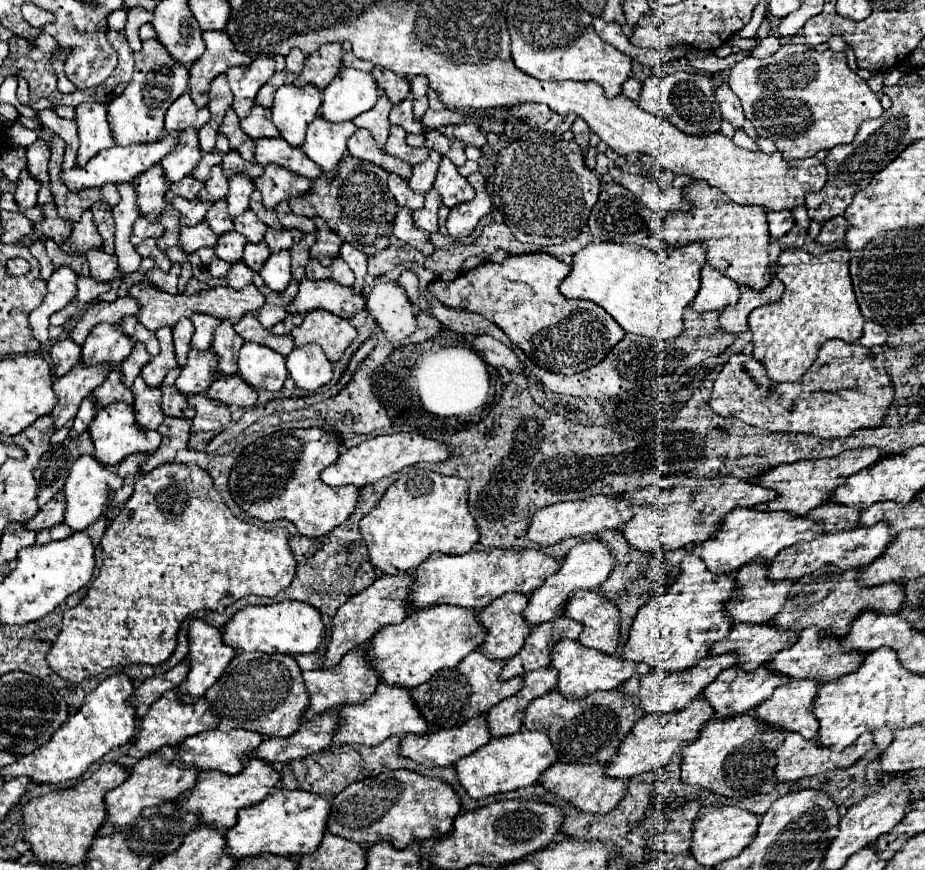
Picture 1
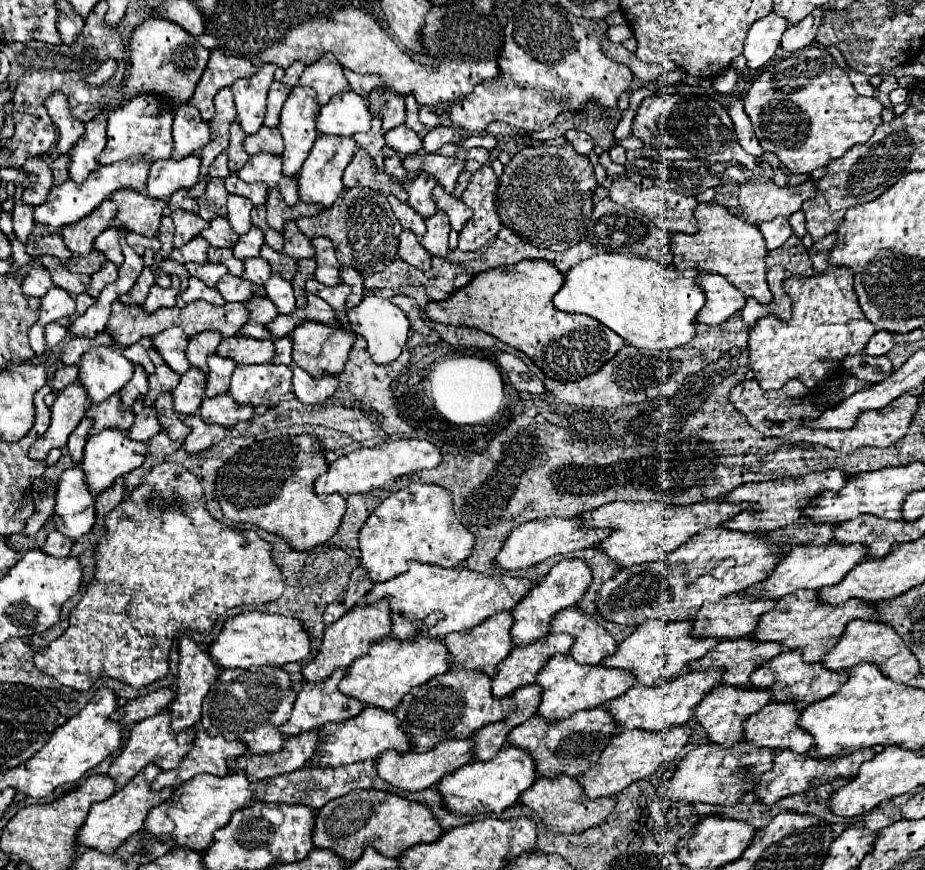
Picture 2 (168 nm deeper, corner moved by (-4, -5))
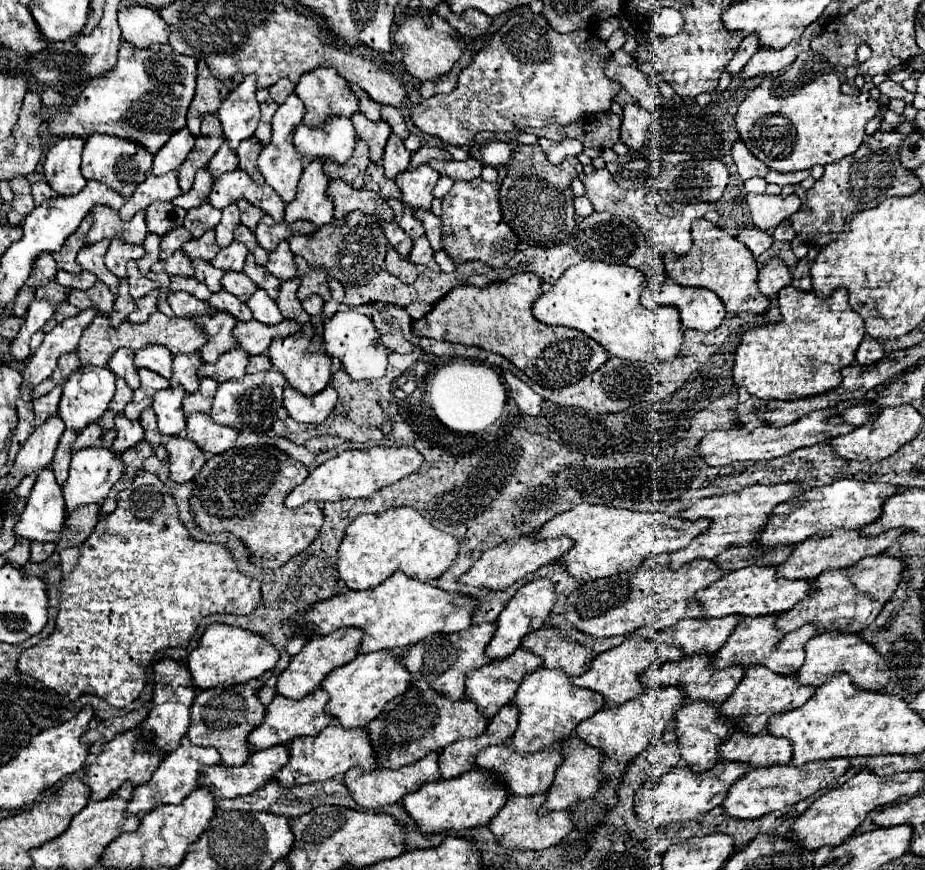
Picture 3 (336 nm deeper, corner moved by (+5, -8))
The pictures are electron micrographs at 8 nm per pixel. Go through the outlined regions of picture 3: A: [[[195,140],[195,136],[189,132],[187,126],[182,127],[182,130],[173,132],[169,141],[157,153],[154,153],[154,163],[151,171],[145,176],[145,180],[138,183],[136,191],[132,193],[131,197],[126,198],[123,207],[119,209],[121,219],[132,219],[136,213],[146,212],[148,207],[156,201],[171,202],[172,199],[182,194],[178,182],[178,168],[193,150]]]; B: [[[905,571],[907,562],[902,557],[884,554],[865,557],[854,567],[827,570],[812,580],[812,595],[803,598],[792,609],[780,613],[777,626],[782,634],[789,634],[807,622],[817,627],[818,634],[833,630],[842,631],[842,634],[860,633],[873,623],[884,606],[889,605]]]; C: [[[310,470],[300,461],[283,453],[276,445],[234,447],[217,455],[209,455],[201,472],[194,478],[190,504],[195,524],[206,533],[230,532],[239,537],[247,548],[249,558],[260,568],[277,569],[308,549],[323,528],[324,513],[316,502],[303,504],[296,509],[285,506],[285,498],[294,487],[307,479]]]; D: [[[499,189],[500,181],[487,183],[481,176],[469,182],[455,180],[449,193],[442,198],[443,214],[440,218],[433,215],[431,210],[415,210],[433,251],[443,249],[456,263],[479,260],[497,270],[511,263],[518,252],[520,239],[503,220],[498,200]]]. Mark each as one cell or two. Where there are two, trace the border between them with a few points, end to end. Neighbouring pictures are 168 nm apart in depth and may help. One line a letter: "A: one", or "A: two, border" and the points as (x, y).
A: two, border (177, 170), (170, 170), (159, 175), (150, 172)
B: one
C: one
D: two, border (441, 218), (442, 233), (442, 248)

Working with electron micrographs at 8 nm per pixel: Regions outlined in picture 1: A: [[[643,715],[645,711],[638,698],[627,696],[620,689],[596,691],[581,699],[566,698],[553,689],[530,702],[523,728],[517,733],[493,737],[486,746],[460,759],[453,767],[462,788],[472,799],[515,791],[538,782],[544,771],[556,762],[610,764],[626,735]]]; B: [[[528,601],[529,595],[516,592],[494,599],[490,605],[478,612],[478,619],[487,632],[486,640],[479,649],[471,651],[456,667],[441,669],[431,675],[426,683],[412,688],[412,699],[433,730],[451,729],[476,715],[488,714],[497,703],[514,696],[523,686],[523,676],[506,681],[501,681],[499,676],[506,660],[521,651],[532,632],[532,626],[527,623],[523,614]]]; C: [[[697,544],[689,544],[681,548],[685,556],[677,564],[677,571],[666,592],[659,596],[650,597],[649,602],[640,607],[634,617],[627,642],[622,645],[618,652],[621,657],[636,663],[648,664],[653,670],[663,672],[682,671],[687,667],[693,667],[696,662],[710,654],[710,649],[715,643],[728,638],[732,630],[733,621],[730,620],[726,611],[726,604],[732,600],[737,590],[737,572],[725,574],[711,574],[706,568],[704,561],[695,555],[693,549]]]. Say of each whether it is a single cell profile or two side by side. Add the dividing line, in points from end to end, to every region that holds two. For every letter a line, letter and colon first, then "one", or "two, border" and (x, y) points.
A: two, border (523, 728), (539, 729), (545, 727), (558, 761)
B: two, border (479, 649), (492, 658), (502, 658), (505, 661)
C: one

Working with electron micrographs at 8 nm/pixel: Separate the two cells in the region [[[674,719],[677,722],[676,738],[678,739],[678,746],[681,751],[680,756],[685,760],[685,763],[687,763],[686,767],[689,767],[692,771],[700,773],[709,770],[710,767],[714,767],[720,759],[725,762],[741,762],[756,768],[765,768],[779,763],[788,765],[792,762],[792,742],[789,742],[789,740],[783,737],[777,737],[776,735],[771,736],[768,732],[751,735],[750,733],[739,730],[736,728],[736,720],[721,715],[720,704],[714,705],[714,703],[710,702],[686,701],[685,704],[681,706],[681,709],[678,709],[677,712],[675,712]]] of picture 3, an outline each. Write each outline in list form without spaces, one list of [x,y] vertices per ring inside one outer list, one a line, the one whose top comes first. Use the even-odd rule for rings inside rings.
[[[688,702],[675,712],[676,738],[680,748],[681,758],[687,763],[686,767],[698,773],[709,770],[720,761],[718,747],[720,743],[736,731],[736,720],[721,715],[720,704],[710,702]]]
[[[736,728],[735,732],[720,743],[718,755],[725,762],[741,762],[756,768],[765,768],[779,763],[788,765],[792,762],[793,745],[789,740],[776,735],[771,736],[768,732],[751,735]]]

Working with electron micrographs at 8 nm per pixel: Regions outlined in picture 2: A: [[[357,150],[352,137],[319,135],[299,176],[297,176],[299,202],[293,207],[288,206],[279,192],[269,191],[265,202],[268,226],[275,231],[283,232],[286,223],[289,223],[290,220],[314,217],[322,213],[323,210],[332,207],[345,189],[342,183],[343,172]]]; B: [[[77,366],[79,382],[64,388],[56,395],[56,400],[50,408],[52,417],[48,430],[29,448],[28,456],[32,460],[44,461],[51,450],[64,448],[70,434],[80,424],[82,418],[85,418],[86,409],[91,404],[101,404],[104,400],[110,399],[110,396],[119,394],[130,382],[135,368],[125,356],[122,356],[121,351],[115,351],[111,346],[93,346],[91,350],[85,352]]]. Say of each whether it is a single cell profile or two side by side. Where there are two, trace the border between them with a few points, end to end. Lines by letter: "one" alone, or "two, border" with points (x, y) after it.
A: two, border (299, 201), (304, 203), (317, 202), (325, 208)
B: two, border (78, 383), (85, 392), (86, 399), (91, 403)

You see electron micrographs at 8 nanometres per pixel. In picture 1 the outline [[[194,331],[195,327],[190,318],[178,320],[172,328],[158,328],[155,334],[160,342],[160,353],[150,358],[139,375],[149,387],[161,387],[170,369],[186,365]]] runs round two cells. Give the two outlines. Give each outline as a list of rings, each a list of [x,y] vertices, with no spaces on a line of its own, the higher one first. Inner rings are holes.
[[[182,318],[171,329],[177,363],[179,363],[179,366],[186,365],[195,327],[190,318]]]
[[[170,326],[158,328],[155,334],[158,338],[158,342],[160,342],[160,353],[150,358],[149,363],[142,368],[139,375],[146,381],[149,387],[161,387],[168,371],[175,366],[179,366],[176,359],[172,329]]]

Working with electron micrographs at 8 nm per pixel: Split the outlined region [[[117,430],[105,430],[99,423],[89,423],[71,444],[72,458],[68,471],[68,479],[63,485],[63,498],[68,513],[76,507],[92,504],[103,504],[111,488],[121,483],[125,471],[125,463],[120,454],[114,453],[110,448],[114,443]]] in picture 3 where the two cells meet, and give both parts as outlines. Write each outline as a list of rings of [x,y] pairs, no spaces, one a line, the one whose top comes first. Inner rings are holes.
[[[97,422],[89,423],[89,426],[84,427],[81,432],[78,432],[77,438],[71,444],[71,451],[79,451],[86,447],[111,448],[115,436],[117,436],[115,428],[105,430]]]
[[[86,447],[72,452],[68,479],[63,485],[63,498],[68,513],[76,507],[92,504],[103,504],[111,488],[121,483],[125,471],[125,463],[120,454],[114,453],[110,448]]]

